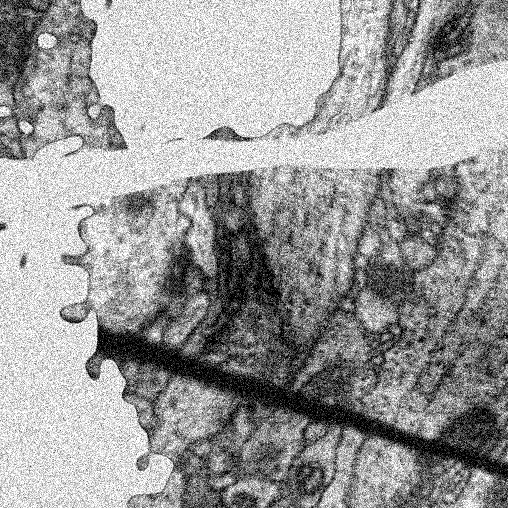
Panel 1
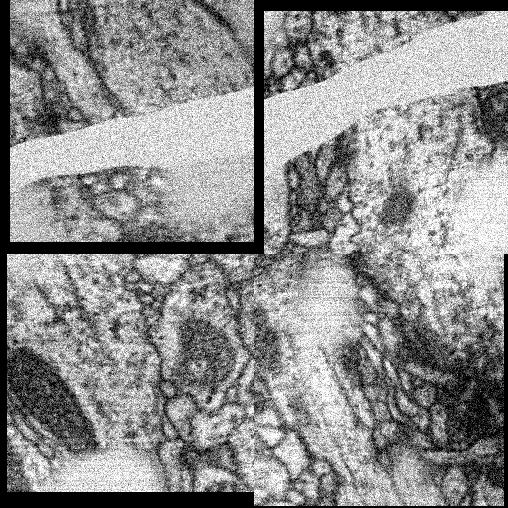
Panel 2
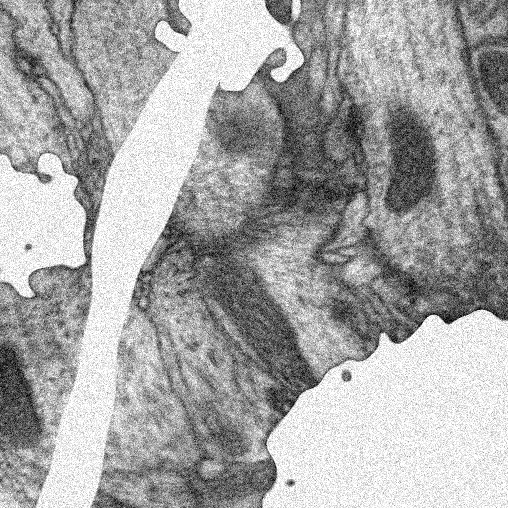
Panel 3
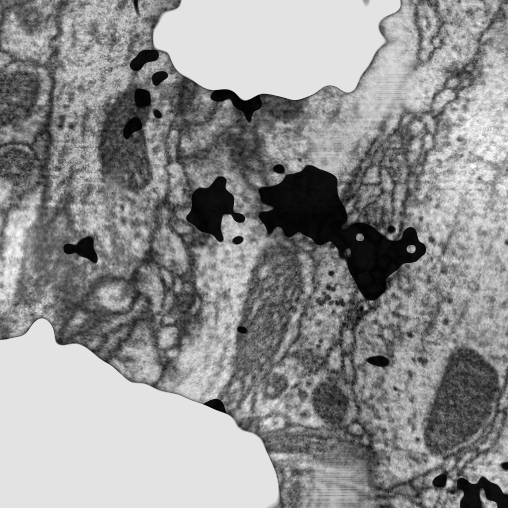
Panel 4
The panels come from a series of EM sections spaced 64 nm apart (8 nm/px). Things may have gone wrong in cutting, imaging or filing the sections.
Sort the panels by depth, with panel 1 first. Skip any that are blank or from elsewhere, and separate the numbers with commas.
1, 2, 3, 4

